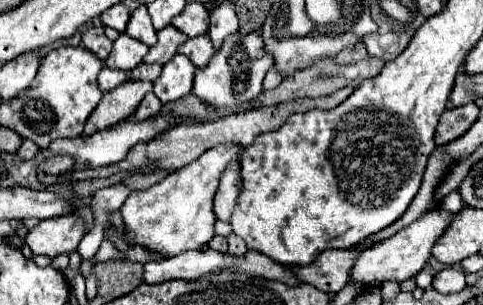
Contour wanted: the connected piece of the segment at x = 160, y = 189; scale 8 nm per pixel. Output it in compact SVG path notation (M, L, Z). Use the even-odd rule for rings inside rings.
M217 145L205 151L197 161L169 173L163 181L145 191L133 191L121 205L127 245L141 245L161 257L173 257L183 251L203 249L215 235L213 197L219 177L231 161L237 161L241 151L237 145Z

